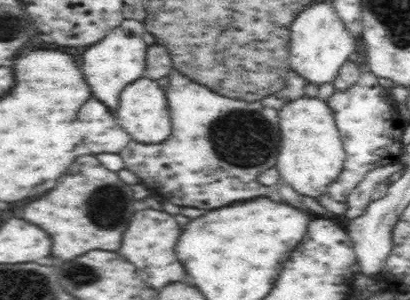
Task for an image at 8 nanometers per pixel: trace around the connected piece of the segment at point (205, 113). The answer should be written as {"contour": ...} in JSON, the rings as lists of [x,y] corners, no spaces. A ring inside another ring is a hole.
{"contour":[[[173,68],[169,76],[168,86],[165,87],[171,117],[169,137],[158,144],[140,144],[132,139],[119,154],[124,159],[126,168],[140,175],[152,194],[166,197],[180,207],[187,205],[202,207],[202,209],[212,209],[212,207],[228,205],[232,201],[268,195],[268,191],[262,191],[262,185],[256,183],[256,175],[276,165],[280,147],[278,135],[281,105],[304,96],[306,82],[312,85],[308,95],[316,96],[324,101],[327,101],[328,96],[335,90],[333,82],[312,83],[293,68],[288,69],[286,85],[282,89],[257,100],[232,99],[232,97],[218,94],[204,84],[182,74],[178,68]]]}

